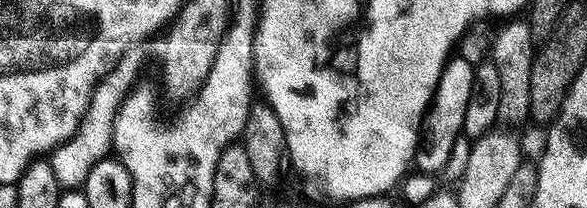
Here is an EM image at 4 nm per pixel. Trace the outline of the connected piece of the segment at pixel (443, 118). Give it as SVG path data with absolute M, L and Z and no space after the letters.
M460 54L447 60L446 69L440 74L438 85L426 109L426 119L422 125L418 148L414 151L413 167L422 172L438 172L454 156L458 136L463 135L464 114L472 98L475 65L469 64Z

